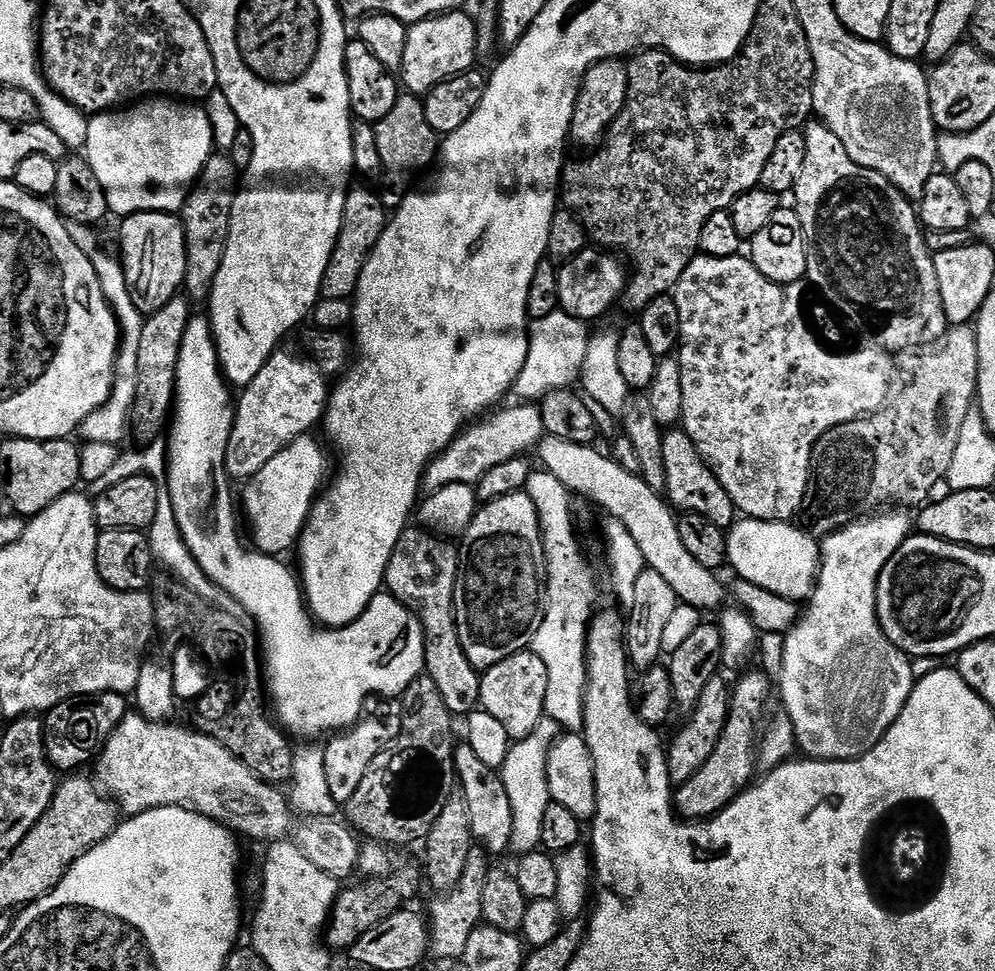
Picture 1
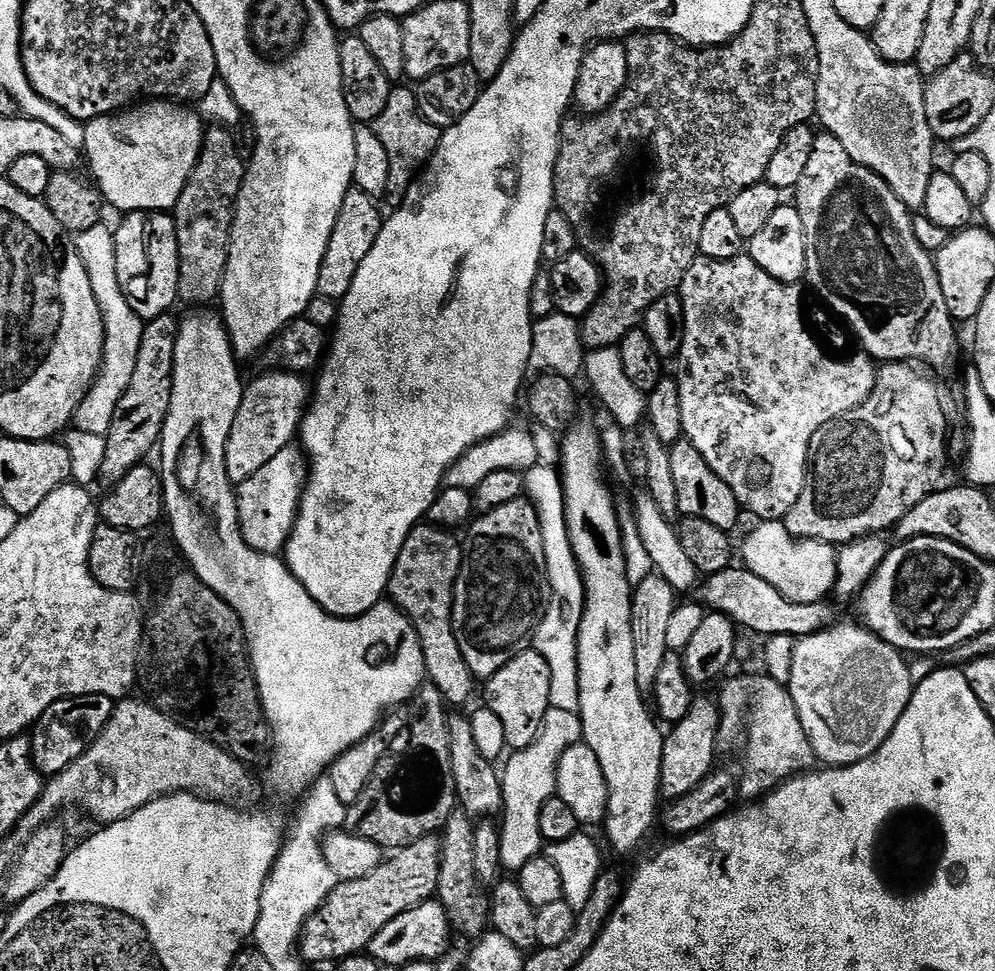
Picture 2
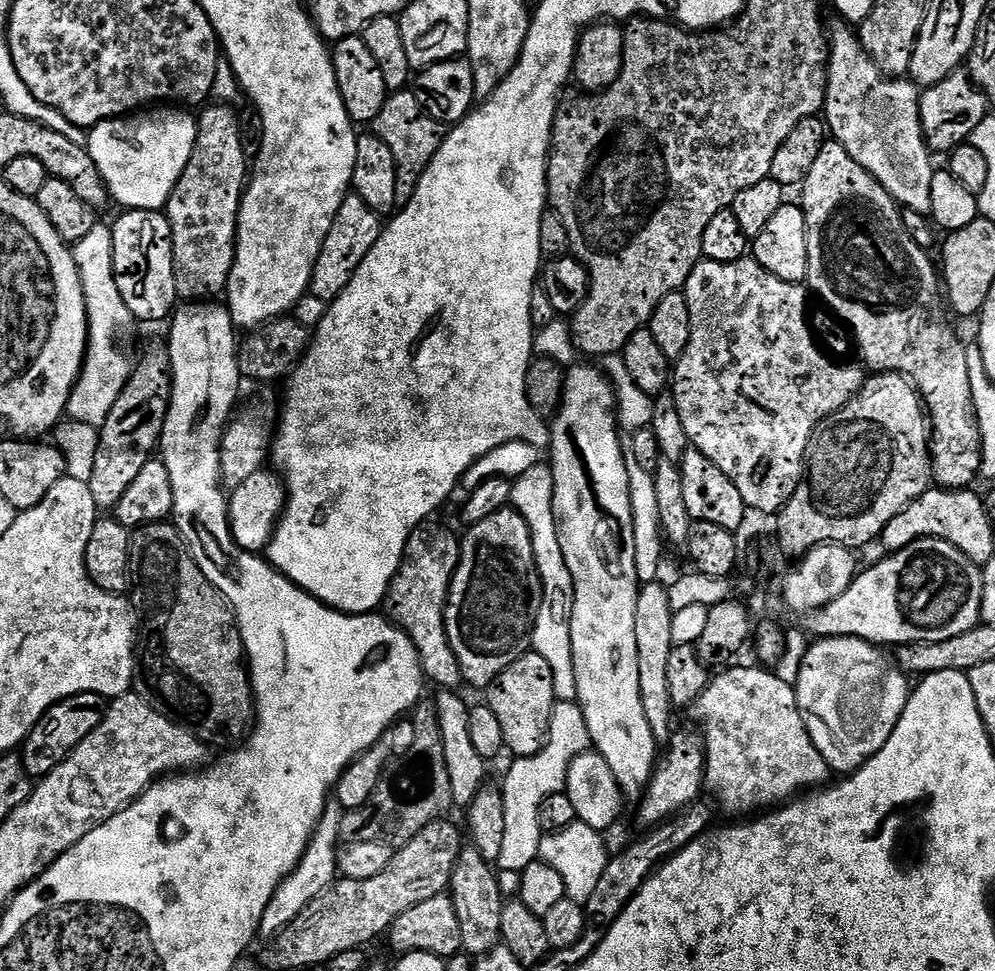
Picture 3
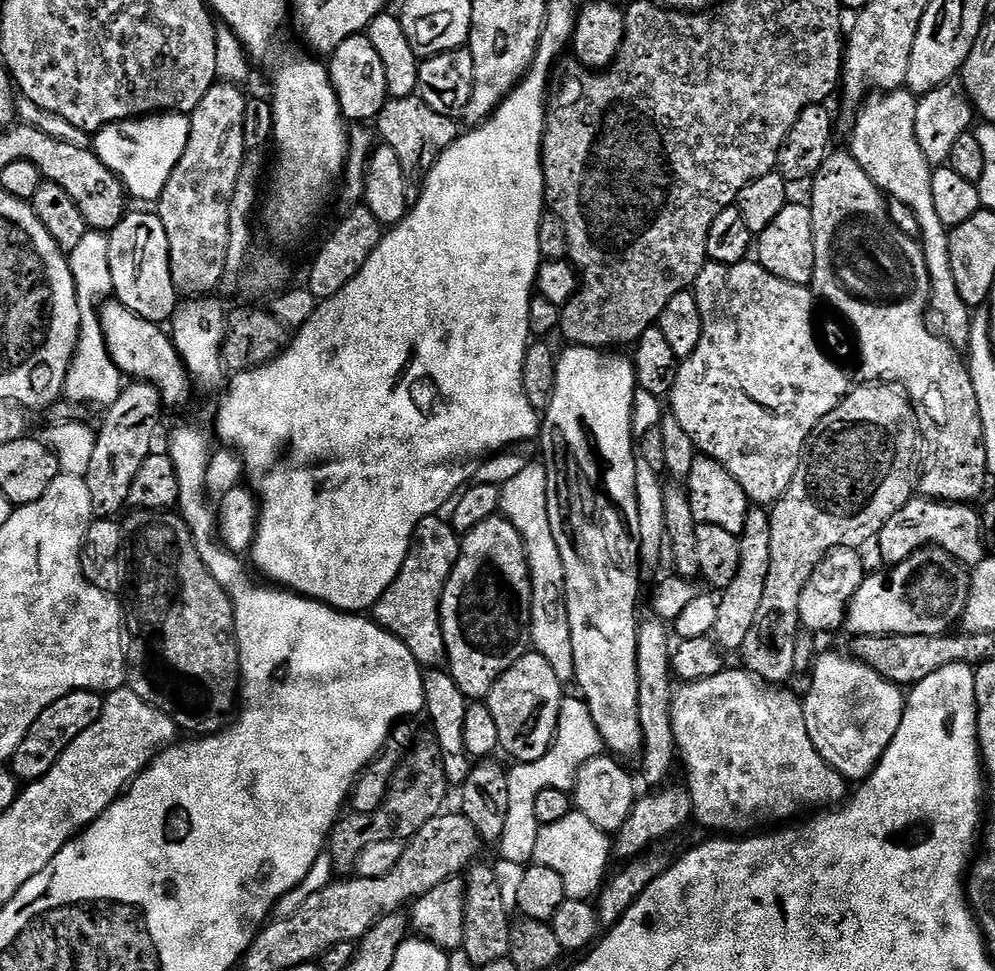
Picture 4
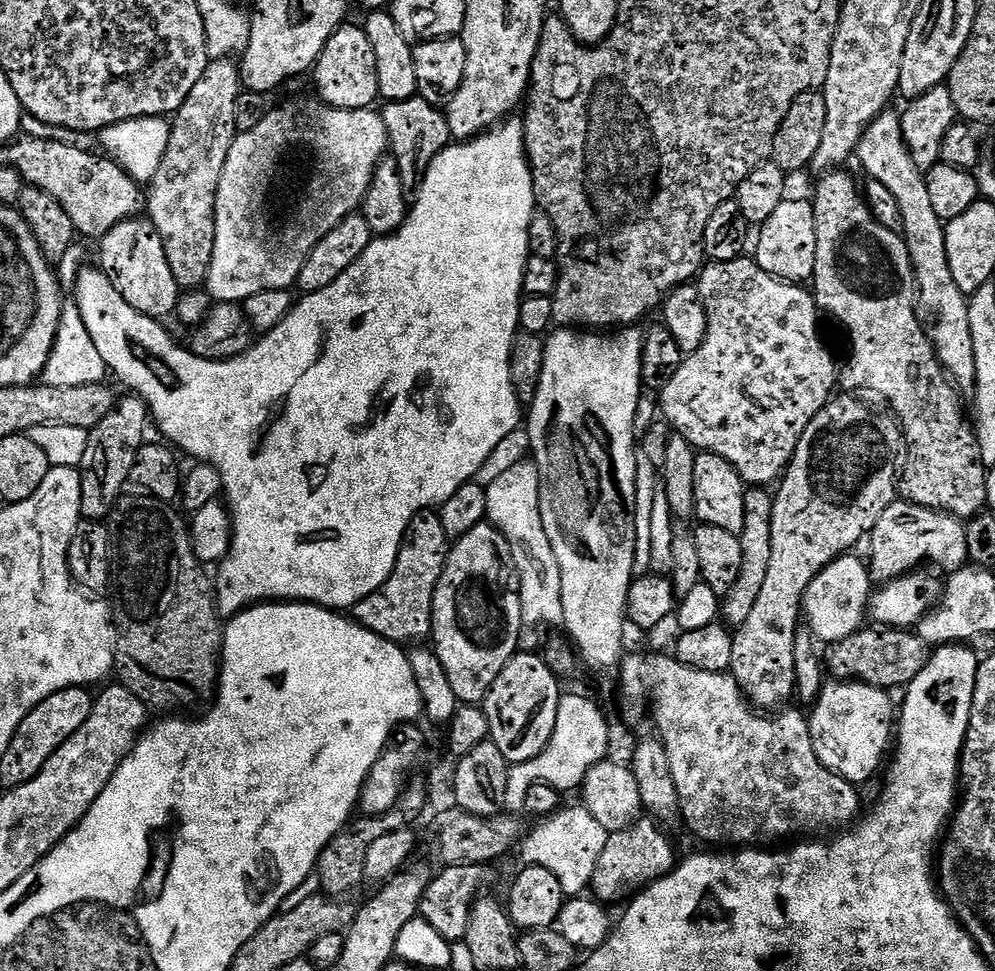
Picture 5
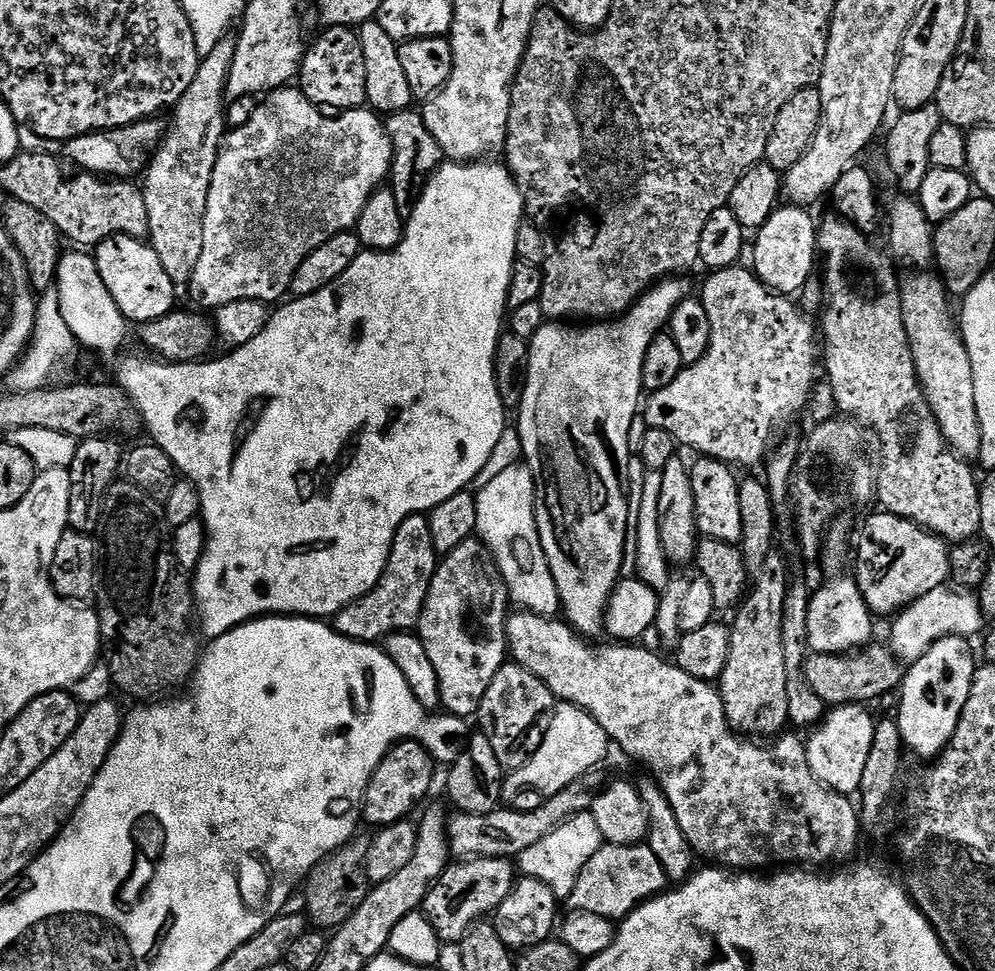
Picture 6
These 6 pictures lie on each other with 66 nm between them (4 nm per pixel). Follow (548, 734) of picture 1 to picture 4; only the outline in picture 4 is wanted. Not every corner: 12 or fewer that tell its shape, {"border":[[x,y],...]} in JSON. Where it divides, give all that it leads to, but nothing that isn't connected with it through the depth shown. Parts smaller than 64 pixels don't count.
{"border":[[583,699],[560,704],[538,762],[508,772],[510,810],[498,845],[508,864],[532,860],[544,788],[571,793],[604,740]]}

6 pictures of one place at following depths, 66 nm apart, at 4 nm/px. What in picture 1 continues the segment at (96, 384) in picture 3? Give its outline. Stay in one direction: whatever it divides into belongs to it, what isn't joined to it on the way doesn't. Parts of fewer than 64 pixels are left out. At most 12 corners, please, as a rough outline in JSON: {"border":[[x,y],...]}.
{"border":[[67,220],[120,323],[112,397],[80,423],[83,443],[117,445],[130,426],[146,318],[123,263],[91,225]]}

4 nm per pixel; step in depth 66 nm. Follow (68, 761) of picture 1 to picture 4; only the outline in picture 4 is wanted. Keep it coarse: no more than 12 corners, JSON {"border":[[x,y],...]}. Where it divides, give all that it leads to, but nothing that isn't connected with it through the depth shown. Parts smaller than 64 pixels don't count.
{"border":[[66,694],[42,710],[11,758],[16,779],[42,778],[102,714],[104,696]]}

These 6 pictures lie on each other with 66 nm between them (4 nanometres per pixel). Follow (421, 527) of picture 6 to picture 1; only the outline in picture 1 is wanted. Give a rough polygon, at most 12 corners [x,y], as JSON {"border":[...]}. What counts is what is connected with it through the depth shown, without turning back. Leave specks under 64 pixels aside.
{"border":[[409,526],[386,566],[453,717],[480,708],[456,625],[462,552]]}

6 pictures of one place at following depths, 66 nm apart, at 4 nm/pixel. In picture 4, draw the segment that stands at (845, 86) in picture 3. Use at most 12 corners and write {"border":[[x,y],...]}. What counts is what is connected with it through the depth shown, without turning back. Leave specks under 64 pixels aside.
{"border":[[872,94],[850,151],[881,192],[910,206],[930,274],[930,316],[953,348],[973,309],[950,269],[933,165],[916,137],[917,97]]}

